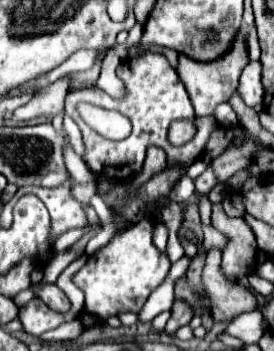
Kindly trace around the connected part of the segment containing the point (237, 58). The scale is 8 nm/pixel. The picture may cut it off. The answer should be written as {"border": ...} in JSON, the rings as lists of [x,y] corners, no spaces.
{"border":[[[239,31],[231,43],[231,49],[221,57],[221,59],[215,59],[213,63],[199,63],[195,59],[189,59],[187,55],[179,55],[179,65],[177,65],[177,73],[193,101],[193,107],[195,107],[195,113],[201,117],[201,115],[213,115],[213,109],[223,103],[223,101],[229,101],[229,97],[233,95],[233,91],[237,89],[237,83],[239,83],[239,75],[243,71],[243,67],[249,63],[249,55],[247,55],[247,43],[245,43],[245,37],[243,33]]]}

